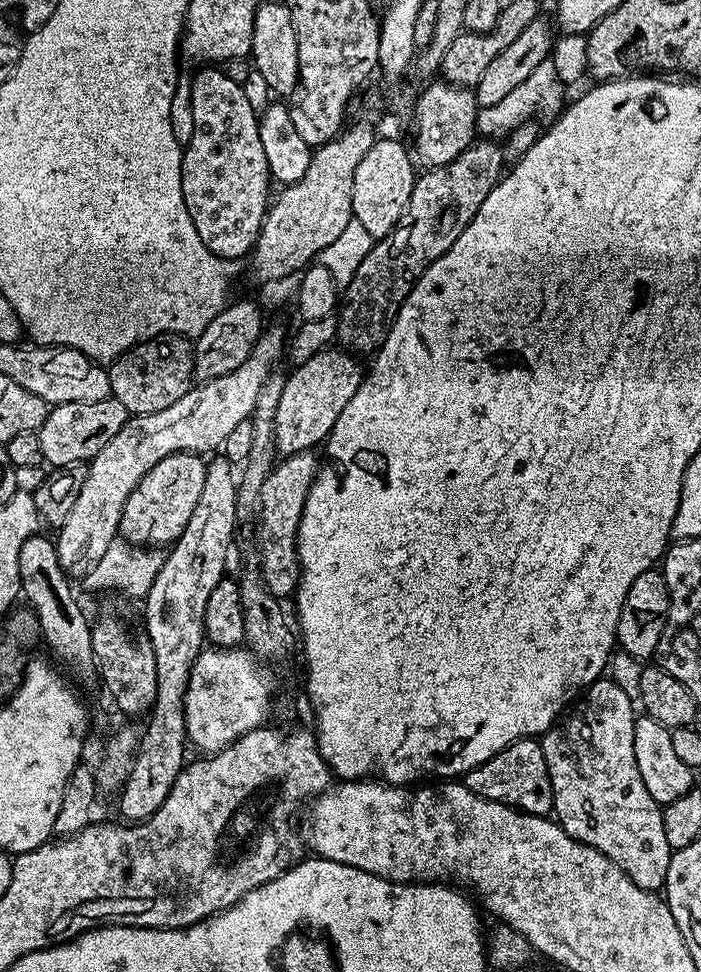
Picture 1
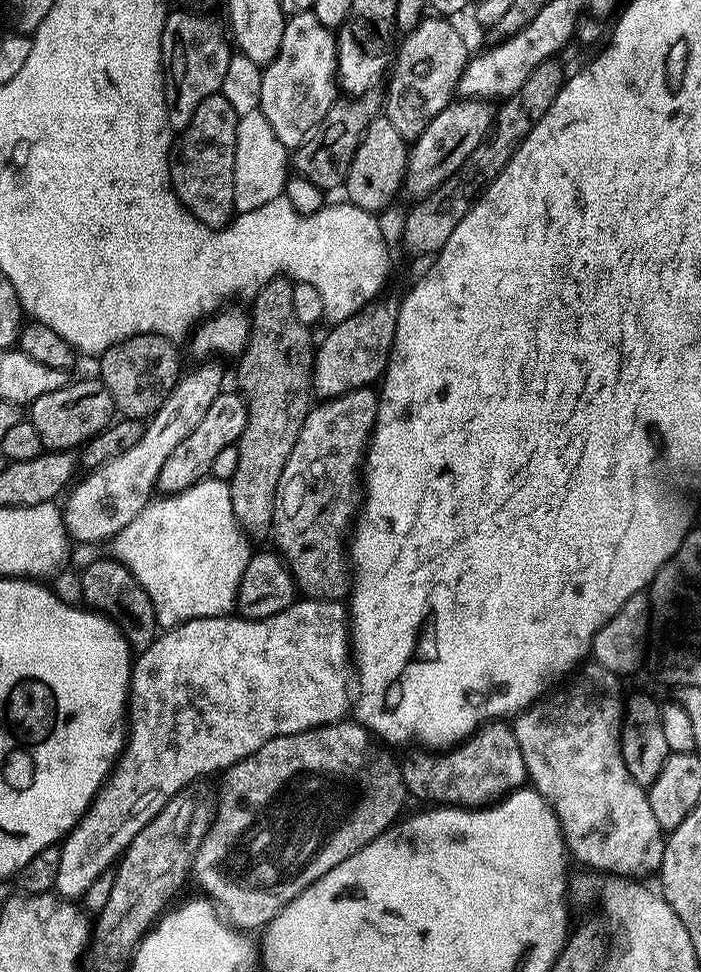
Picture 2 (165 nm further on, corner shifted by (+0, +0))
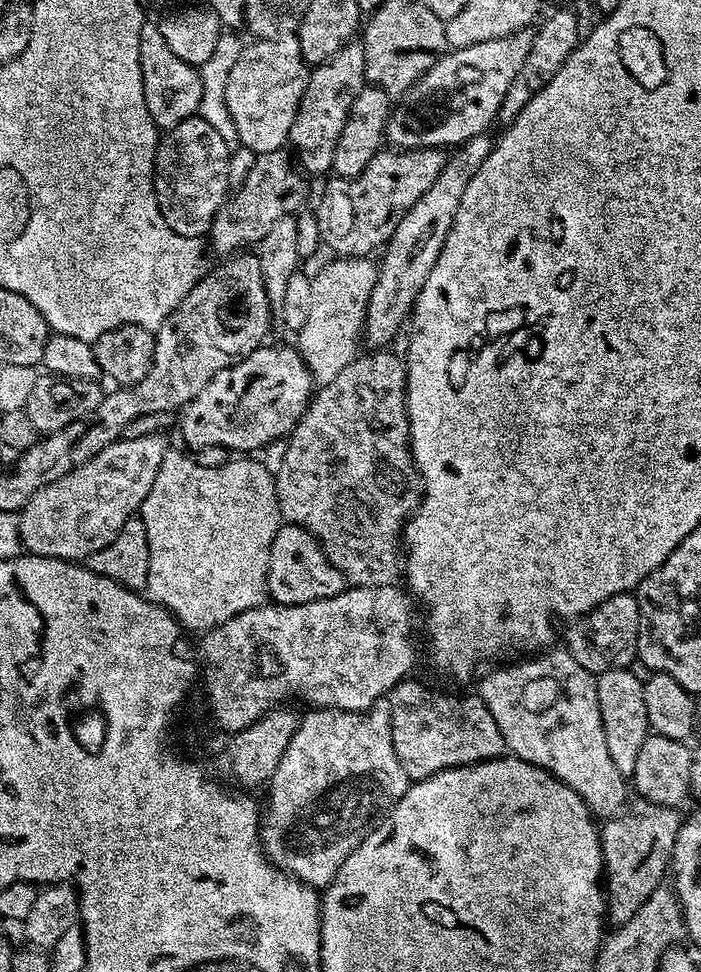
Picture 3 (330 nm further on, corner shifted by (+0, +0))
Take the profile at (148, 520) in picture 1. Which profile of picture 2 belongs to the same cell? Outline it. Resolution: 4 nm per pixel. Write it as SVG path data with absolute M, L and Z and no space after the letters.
M221 391L220 396L214 398L210 410L206 410L206 418L202 418L202 422L198 422L198 426L194 426L194 430L190 430L185 440L173 450L170 458L166 458L156 483L161 493L181 492L205 479L212 471L214 457L221 450L226 450L226 446L239 441L240 435L246 430L248 405L239 391L228 391Z

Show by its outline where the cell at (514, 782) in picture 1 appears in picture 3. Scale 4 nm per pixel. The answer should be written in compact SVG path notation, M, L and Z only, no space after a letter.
M405 678L388 691L392 715L392 741L398 766L409 781L425 780L451 768L468 768L505 755L504 739L498 724L490 718L479 695L451 696L448 692L431 692L420 680Z

